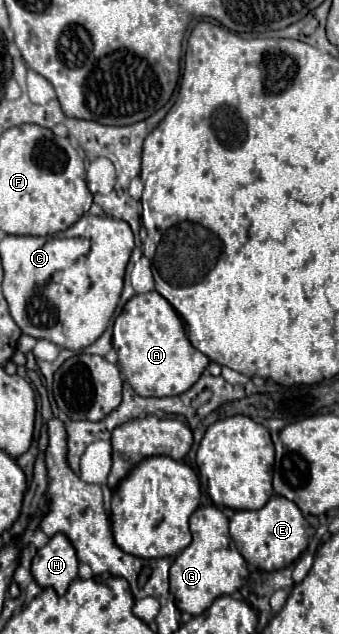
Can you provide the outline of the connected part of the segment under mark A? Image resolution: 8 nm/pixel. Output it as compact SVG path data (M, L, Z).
M157 291L135 295L127 301L113 325L113 349L117 351L125 381L143 397L181 395L197 383L209 365L207 355L189 343L183 321L175 309Z

